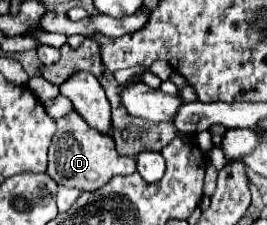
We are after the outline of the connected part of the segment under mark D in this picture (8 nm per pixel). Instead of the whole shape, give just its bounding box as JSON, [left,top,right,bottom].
[47,111,137,191]

